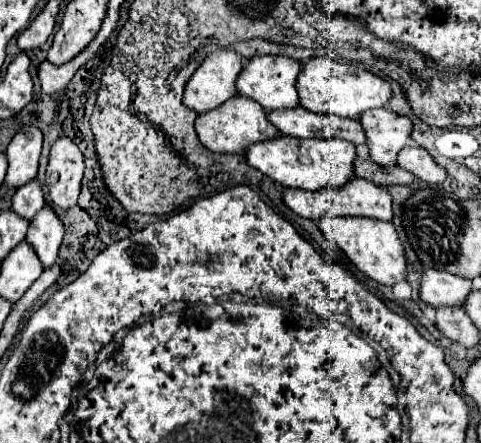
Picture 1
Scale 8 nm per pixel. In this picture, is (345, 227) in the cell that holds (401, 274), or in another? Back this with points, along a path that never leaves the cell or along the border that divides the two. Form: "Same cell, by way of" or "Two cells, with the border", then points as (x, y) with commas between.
Same cell, by way of (373, 246)

